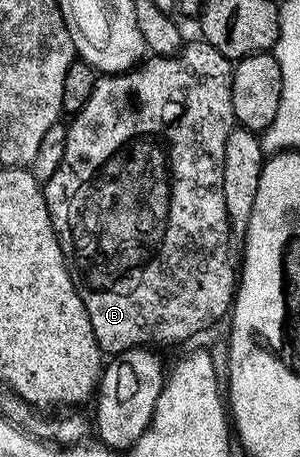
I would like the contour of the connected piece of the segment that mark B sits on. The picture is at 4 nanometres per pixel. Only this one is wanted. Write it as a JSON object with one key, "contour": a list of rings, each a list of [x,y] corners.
{"contour":[[[186,42],[176,55],[153,55],[131,71],[120,75],[102,74],[87,105],[72,116],[66,133],[66,148],[59,167],[50,180],[43,184],[51,225],[57,234],[65,264],[71,281],[91,317],[91,333],[106,356],[116,357],[125,351],[144,348],[151,343],[181,343],[192,335],[208,332],[214,323],[224,320],[230,314],[235,294],[235,267],[229,264],[229,218],[227,201],[223,201],[223,145],[233,131],[233,63],[219,49],[209,43]]]}

